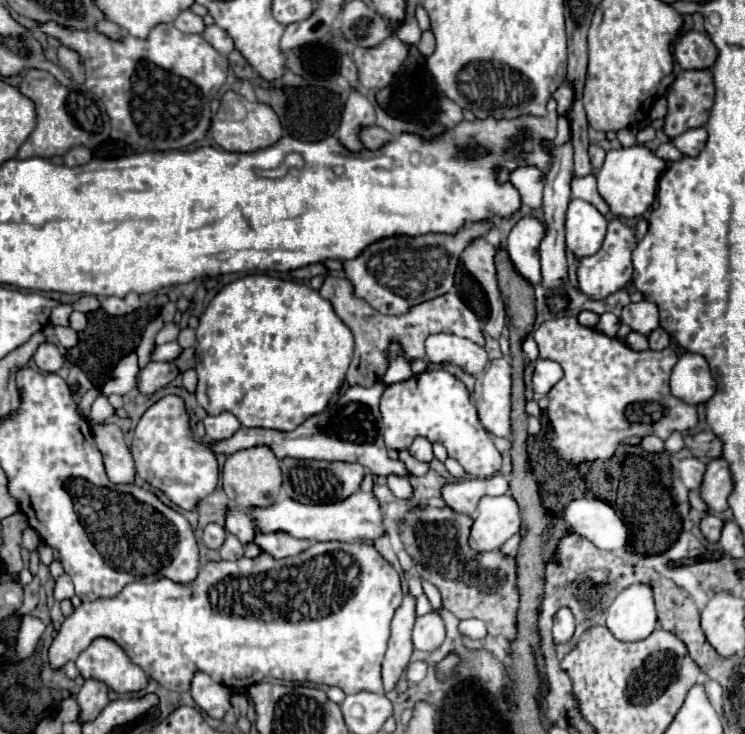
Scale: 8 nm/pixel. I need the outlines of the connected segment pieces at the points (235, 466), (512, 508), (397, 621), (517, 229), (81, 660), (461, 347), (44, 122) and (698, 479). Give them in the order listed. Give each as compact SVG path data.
M264 446L234 452L232 456L226 458L222 470L222 484L228 500L232 500L238 508L268 508L276 502L280 492L280 484L282 484L280 462L272 454L272 450Z
M510 494L504 496L484 496L478 504L478 518L472 524L472 532L470 532L470 544L472 548L476 548L478 552L490 552L490 550L500 550L500 546L512 538L516 532L520 530L520 508L516 504L516 500Z
M408 594L404 596L400 608L392 620L392 638L388 644L388 652L382 664L382 684L384 692L392 692L398 684L402 672L410 664L412 656L412 626L416 620L416 600Z
M532 214L520 218L508 234L506 250L514 268L532 284L540 284L540 258L538 246L546 236L546 222Z
M96 638L76 658L76 666L86 680L92 678L104 682L110 690L118 694L144 690L150 682L146 672L132 664L126 652L108 638Z
M456 334L428 336L426 356L434 364L458 364L470 374L482 374L490 362L488 352L482 346Z
M28 70L22 76L20 82L20 92L30 98L36 106L38 114L38 124L32 136L22 144L18 150L18 158L26 160L32 156L62 156L66 154L72 146L88 146L96 148L100 142L110 138L110 120L104 108L104 102L98 96L92 96L92 92L84 90L82 86L70 86L70 90L50 74L50 72L40 72L40 70Z
M686 458L678 462L678 472L680 472L680 480L684 482L688 490L700 490L704 472L706 472L706 464L698 458Z

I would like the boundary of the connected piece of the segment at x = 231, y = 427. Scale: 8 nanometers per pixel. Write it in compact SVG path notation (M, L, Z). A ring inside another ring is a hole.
M222 412L216 416L206 416L204 426L206 436L210 436L212 440L224 440L240 428L240 422L236 420L236 416L232 416L232 412Z

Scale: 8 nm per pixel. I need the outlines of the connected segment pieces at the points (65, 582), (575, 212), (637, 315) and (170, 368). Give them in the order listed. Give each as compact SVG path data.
M62 574L58 580L56 580L56 588L54 588L54 598L58 602L62 600L70 600L74 596L74 584L72 584L72 578L68 574Z
M572 198L566 210L566 250L576 256L592 256L604 240L606 224L590 202Z
M640 300L640 302L632 302L628 306L624 306L622 316L620 316L622 324L628 324L632 330L642 332L642 334L650 334L654 328L658 328L658 308L654 302L650 300Z
M150 362L142 370L138 390L142 394L152 394L152 392L168 386L178 374L180 374L180 370L176 368L174 362Z

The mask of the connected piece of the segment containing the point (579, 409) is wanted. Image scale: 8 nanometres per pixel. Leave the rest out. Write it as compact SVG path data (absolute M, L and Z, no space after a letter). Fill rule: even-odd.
M552 318L542 322L532 332L536 344L538 344L538 358L554 360L562 366L564 376L560 382L554 384L554 388L548 392L550 406L548 406L548 418L554 430L552 448L558 452L560 460L578 464L578 462L592 462L592 460L608 460L616 452L616 446L622 444L630 436L648 436L654 434L662 440L666 440L672 432L686 432L698 424L698 412L694 406L678 400L676 396L668 394L670 386L670 372L674 364L678 362L678 356L672 348L664 350L632 350L626 342L618 338L610 338L602 334L596 328L580 326L576 318Z

